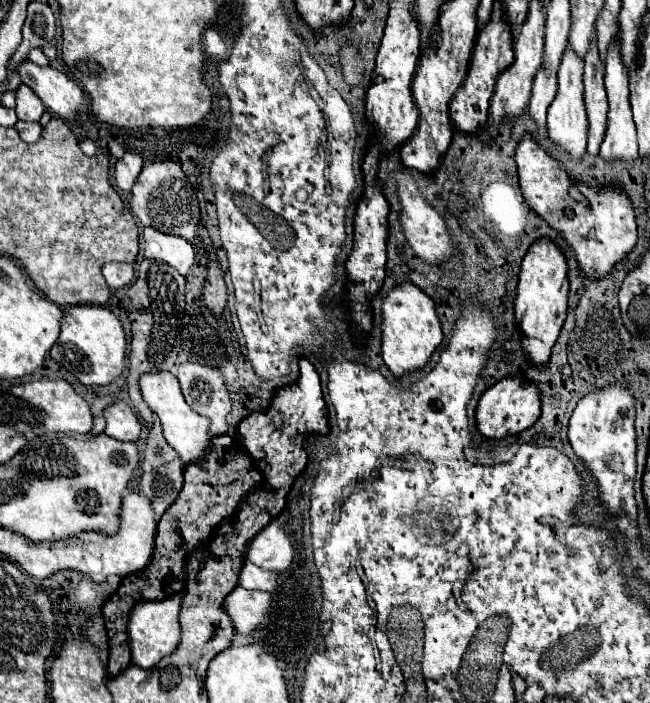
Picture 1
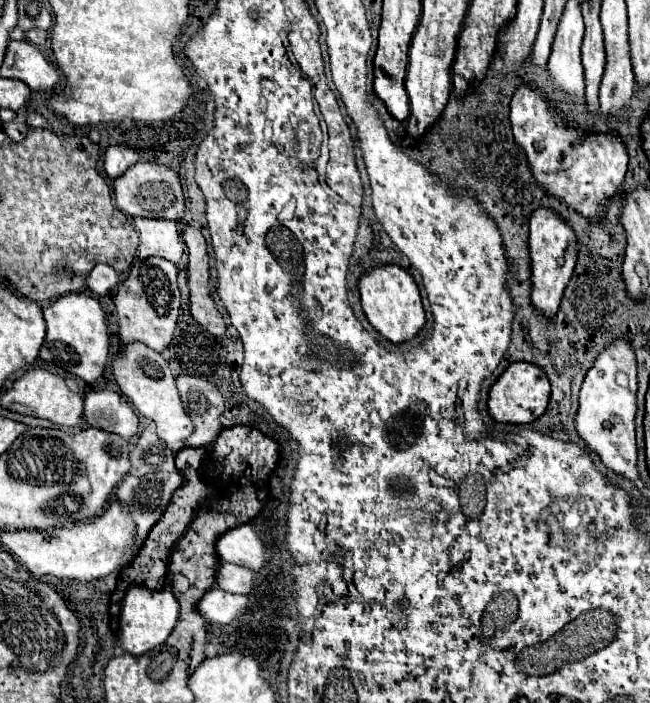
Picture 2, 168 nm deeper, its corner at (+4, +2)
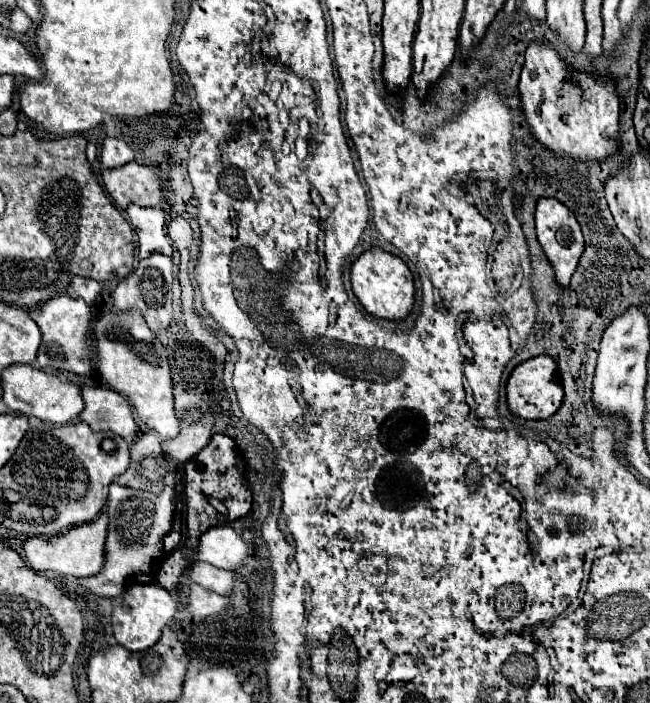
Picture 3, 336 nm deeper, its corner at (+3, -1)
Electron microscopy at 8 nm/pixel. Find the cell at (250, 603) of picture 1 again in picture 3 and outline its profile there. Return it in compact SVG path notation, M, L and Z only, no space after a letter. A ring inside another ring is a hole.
M191 583L187 587L187 601L185 603L187 603L187 609L191 611L191 615L203 619L203 617L215 617L221 609L225 609L227 597L207 591L197 583Z

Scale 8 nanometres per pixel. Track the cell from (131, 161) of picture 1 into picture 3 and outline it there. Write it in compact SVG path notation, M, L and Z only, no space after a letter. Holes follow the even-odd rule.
M107 137L103 141L103 147L101 147L101 163L105 167L117 167L117 165L125 165L133 161L133 149L123 141L123 139L113 139L113 137Z

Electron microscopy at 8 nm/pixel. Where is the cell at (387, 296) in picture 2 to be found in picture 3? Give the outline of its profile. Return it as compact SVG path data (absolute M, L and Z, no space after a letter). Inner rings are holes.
M371 247L369 251L361 253L351 263L349 275L351 275L353 293L357 295L357 299L361 301L361 305L365 307L367 313L371 313L375 317L399 321L411 311L415 287L413 287L413 275L403 259L383 251L379 247Z

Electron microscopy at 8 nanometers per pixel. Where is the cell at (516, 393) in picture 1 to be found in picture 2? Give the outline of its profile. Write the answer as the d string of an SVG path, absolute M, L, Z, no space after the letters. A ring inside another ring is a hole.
M516 362L510 364L504 374L492 384L488 392L488 412L496 422L508 422L508 424L526 424L540 418L548 406L550 398L550 382L546 374L528 362Z

